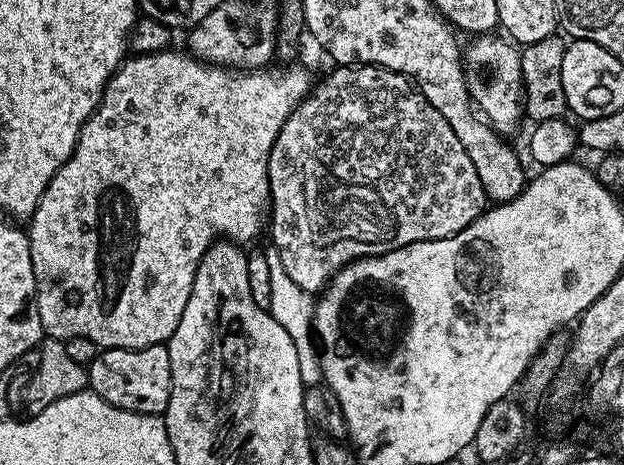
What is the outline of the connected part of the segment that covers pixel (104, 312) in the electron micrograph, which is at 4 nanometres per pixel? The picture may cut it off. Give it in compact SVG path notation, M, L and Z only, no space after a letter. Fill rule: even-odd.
M167 50L134 56L127 59L114 77L106 82L106 95L98 103L98 109L86 119L78 135L73 154L60 166L60 170L52 178L52 182L44 190L38 208L29 217L28 235L30 237L30 253L32 254L32 270L36 278L38 313L43 333L47 337L71 342L70 340L91 340L99 344L99 349L108 348L147 348L153 344L166 344L170 336L180 326L180 318L184 314L184 306L188 306L188 298L192 294L192 282L196 278L196 270L211 244L219 238L237 242L246 246L249 240L257 238L264 232L264 225L271 211L270 179L268 178L268 158L272 154L272 146L284 126L284 122L292 114L292 110L309 93L312 87L310 72L301 68L298 62L289 66L267 66L257 70L239 70L223 68L217 64L208 64L197 56L185 51Z

